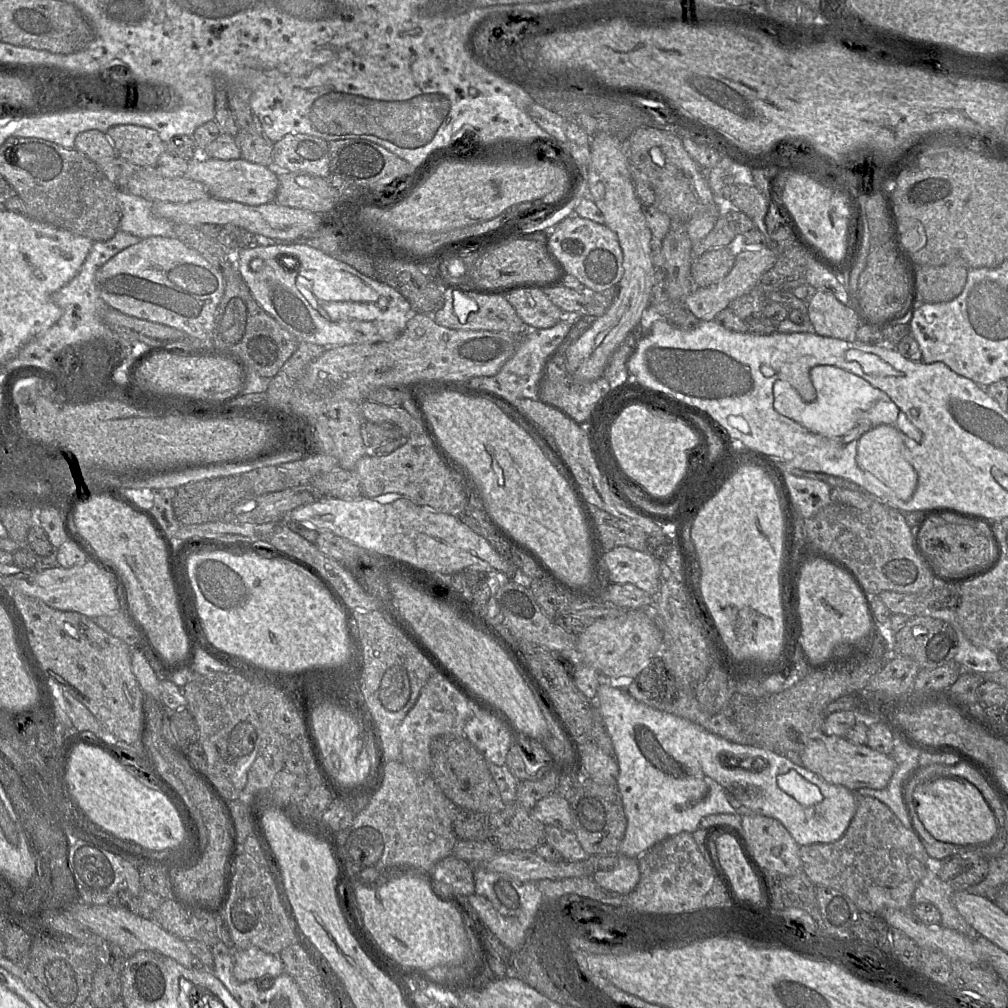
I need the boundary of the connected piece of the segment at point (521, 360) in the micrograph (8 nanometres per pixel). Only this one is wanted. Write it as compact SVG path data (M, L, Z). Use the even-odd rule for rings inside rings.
M561 313L561 320L553 327L547 329L528 329L520 336L520 345L513 356L493 376L481 377L480 387L483 390L492 391L511 401L517 399L536 400L535 387L538 379L543 376L544 367L548 358L562 343L578 317L590 316L581 313Z

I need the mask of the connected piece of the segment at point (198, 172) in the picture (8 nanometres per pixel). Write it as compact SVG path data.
M197 157L195 160L189 161L185 177L204 184L212 197L250 206L258 206L274 201L279 186L276 169L272 166L252 163L242 158L220 160Z

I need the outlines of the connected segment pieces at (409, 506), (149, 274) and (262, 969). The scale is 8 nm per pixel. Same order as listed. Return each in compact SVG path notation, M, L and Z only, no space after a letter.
M361 496L357 499L322 497L314 503L295 508L288 520L311 524L345 538L368 553L385 555L432 574L454 574L464 570L482 570L510 579L524 579L509 559L503 558L483 536L465 525L457 514L445 514L428 506L418 506L404 498L379 503Z
M161 236L144 238L110 258L96 271L94 285L108 307L211 342L217 308L225 290L222 272L200 253L176 237Z
M259 948L233 950L233 975L240 982L255 981L263 976L278 977L284 972L279 955L267 953Z

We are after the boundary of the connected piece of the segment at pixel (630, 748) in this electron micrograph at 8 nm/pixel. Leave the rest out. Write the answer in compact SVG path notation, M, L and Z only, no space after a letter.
M600 684L594 699L598 707L607 733L609 734L613 748L615 750L615 759L619 767L617 779L617 788L620 792L624 813L627 820L627 826L624 837L618 847L618 855L624 855L631 858L639 858L643 853L662 842L663 840L681 832L693 833L700 827L700 821L703 817L711 814L739 814L743 815L763 815L774 818L781 822L788 830L793 839L799 846L812 844L828 844L838 841L847 831L850 822L856 812L858 796L842 785L835 785L826 782L816 773L798 766L787 759L783 754L777 754L768 749L763 749L754 745L741 745L725 740L715 734L712 734L699 725L678 717L676 715L656 710L633 699L627 692L621 688L613 687L609 684Z

